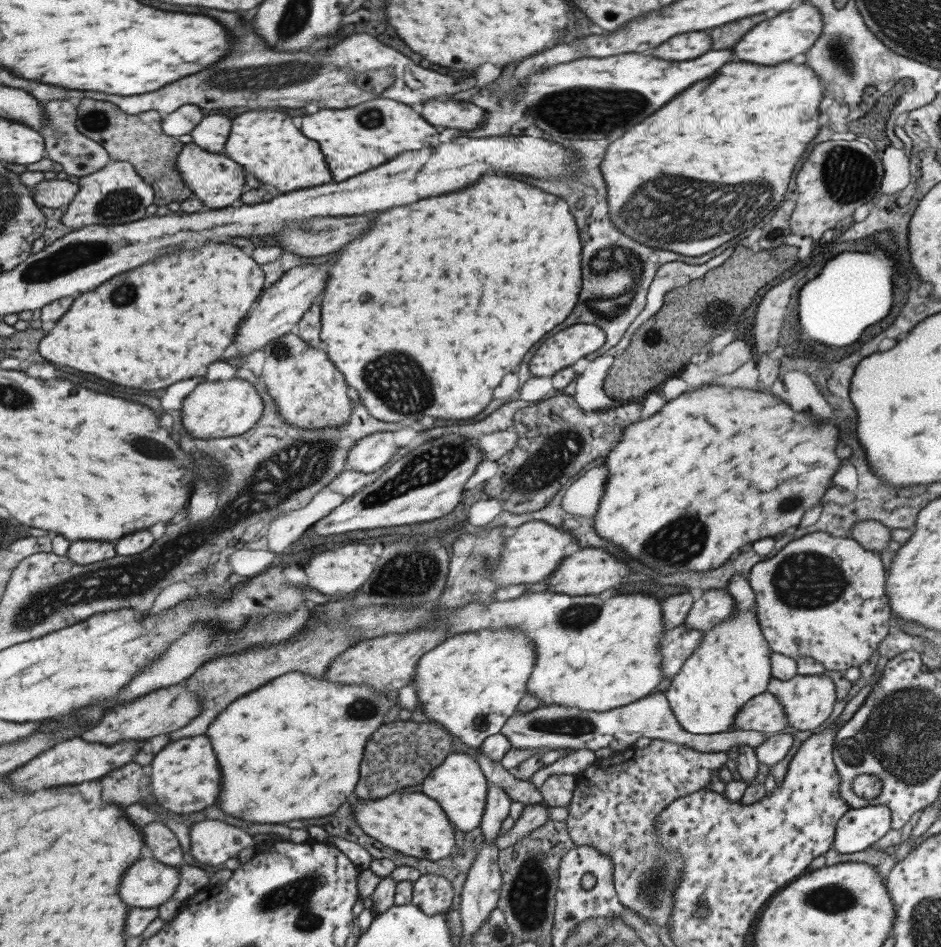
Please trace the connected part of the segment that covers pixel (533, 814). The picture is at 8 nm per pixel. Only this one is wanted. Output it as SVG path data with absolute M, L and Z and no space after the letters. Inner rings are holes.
M537 803L535 805L525 805L523 812L513 821L511 828L502 835L497 835L493 839L493 845L499 849L505 849L523 836L527 836L532 830L547 822L547 805Z

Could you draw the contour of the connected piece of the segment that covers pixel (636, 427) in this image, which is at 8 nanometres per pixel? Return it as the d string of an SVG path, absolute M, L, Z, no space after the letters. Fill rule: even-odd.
M707 386L691 392L683 392L681 396L669 400L661 414L653 414L647 420L629 424L623 430L623 436L619 444L603 458L603 464L607 468L607 482L603 496L599 499L597 510L593 516L595 534L614 544L629 560L635 560L647 568L651 568L657 574L675 574L675 572L701 572L721 566L727 559L739 552L743 544L755 542L759 538L777 537L784 530L795 526L799 518L807 508L819 505L819 498L823 496L825 488L831 484L831 476L839 466L839 458L835 456L835 444L837 444L837 430L831 424L819 424L811 422L809 414L795 414L789 406L781 404L773 396L761 394L761 392L749 392L749 390L737 390L737 388L723 388L723 386Z

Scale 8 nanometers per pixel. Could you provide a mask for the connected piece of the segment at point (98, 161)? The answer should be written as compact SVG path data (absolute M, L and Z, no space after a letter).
M51 100L43 106L45 110L45 128L41 128L44 140L45 158L61 165L60 170L71 176L82 177L103 168L110 156L103 147L95 142L84 141L75 130L76 106L69 100Z

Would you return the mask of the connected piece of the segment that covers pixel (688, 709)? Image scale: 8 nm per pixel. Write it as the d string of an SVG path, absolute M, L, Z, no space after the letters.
M734 574L727 581L724 591L734 602L734 611L725 619L702 631L702 640L695 650L685 659L679 672L671 680L663 693L669 704L677 724L681 730L689 734L719 734L733 728L734 714L737 713L751 698L766 692L770 677L770 653L766 640L762 637L758 620L754 592L749 586L746 576Z

